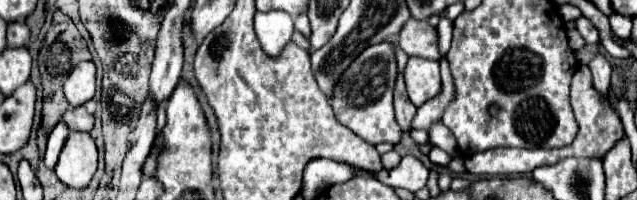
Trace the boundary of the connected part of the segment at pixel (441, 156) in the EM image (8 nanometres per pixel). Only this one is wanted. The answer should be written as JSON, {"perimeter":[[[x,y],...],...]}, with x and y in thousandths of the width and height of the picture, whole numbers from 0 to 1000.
{"perimeter":[[[672,710],[672,720],[675,720],[675,760],[672,760],[675,810],[681,810],[681,820],[688,820],[688,830],[700,830],[700,820],[710,800],[697,750],[691,750],[691,740],[681,730],[678,710]]]}

